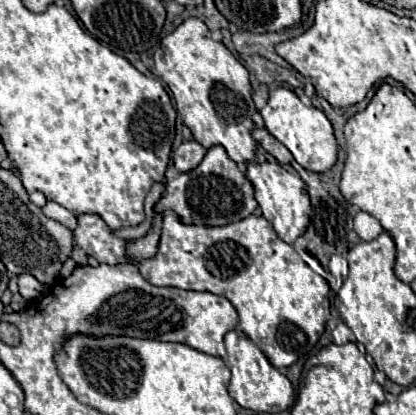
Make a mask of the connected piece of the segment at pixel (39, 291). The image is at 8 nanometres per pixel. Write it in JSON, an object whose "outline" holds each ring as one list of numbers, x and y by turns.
{"outline":[[32,274,18,276,18,288,20,288,20,296,26,302,36,302,44,296,44,286]]}

